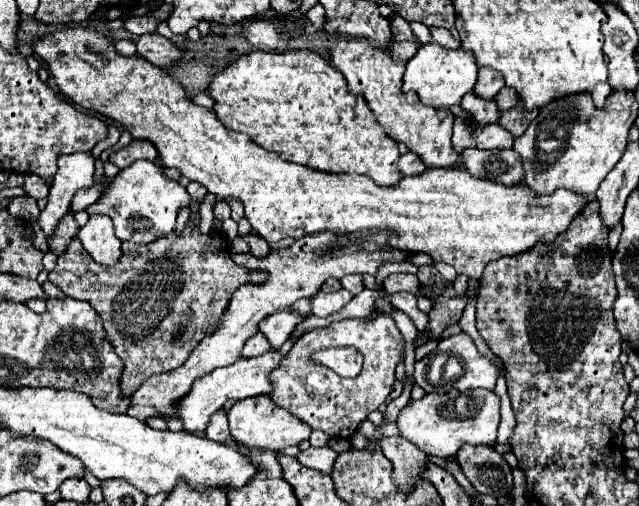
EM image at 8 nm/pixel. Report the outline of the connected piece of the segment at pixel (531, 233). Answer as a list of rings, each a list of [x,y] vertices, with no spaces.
[[[72,27],[72,29],[62,29],[62,31],[54,31],[54,33],[48,33],[40,39],[34,41],[32,45],[34,53],[38,57],[42,57],[54,79],[56,79],[56,85],[58,89],[76,105],[84,107],[84,109],[90,109],[90,111],[96,111],[100,115],[106,115],[110,119],[114,119],[116,123],[120,123],[124,129],[128,129],[128,133],[134,137],[134,139],[148,139],[150,143],[154,143],[162,163],[166,167],[176,167],[182,171],[184,177],[188,177],[190,181],[198,181],[202,183],[210,193],[214,193],[218,199],[226,199],[226,197],[236,197],[244,203],[244,209],[246,209],[246,217],[252,225],[252,229],[264,237],[268,243],[270,241],[280,241],[284,237],[292,237],[292,239],[300,239],[304,235],[310,235],[310,233],[320,233],[320,231],[334,231],[334,233],[350,233],[350,231],[358,231],[358,229],[384,229],[384,227],[390,227],[396,231],[394,237],[390,237],[390,245],[392,247],[398,247],[400,251],[412,251],[412,253],[426,253],[430,255],[436,263],[448,263],[452,265],[458,273],[464,273],[472,279],[480,279],[482,277],[482,271],[484,267],[490,263],[490,261],[496,261],[500,257],[506,257],[506,255],[520,255],[528,249],[532,249],[536,243],[554,243],[556,237],[560,233],[564,233],[568,229],[568,225],[572,223],[572,219],[576,215],[580,215],[580,211],[590,203],[588,197],[584,195],[576,195],[574,191],[568,191],[568,189],[560,189],[560,191],[554,191],[552,195],[536,195],[532,189],[528,189],[524,183],[522,185],[502,185],[502,183],[496,183],[496,181],[490,181],[490,179],[480,179],[476,175],[470,175],[468,171],[464,169],[426,169],[424,175],[412,175],[412,177],[404,177],[396,187],[380,187],[376,185],[370,177],[364,177],[364,175],[334,175],[334,173],[322,173],[322,171],[316,171],[316,169],[310,169],[310,167],[304,167],[304,165],[296,165],[296,163],[290,163],[290,161],[282,161],[276,153],[270,153],[262,147],[258,147],[248,135],[244,133],[234,133],[232,129],[226,129],[214,109],[204,109],[204,107],[198,107],[184,91],[184,87],[180,83],[176,83],[166,71],[162,71],[160,67],[154,67],[150,65],[144,57],[140,55],[132,55],[132,57],[124,57],[120,55],[116,49],[114,49],[114,43],[112,43],[112,33],[110,31],[100,31],[100,29],[90,29],[90,27]]]

